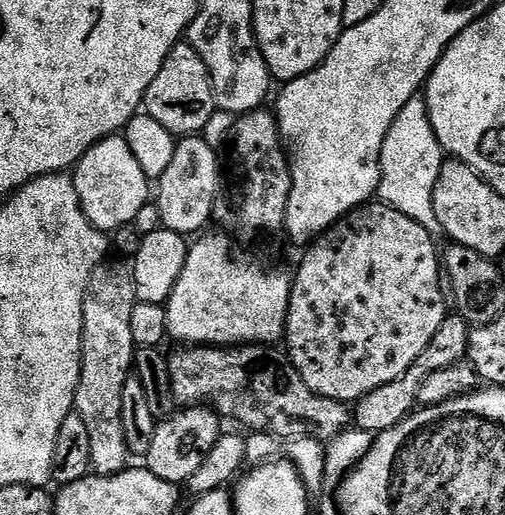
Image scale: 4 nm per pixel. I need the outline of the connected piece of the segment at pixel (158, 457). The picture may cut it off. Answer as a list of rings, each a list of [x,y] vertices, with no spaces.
[[[193,404],[181,409],[158,421],[157,431],[151,440],[151,448],[144,454],[143,462],[150,472],[159,476],[159,480],[185,484],[195,472],[195,468],[203,464],[209,449],[220,440],[223,422],[217,411],[205,404]]]

